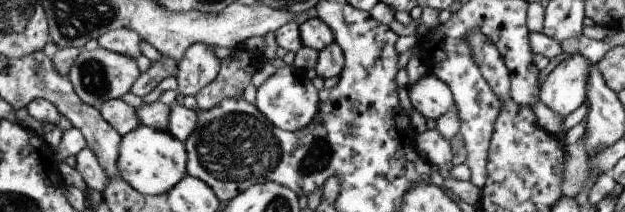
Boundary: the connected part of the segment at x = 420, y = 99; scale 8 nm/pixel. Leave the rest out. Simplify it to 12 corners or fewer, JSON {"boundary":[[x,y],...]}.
{"boundary":[[427,72],[406,86],[410,106],[437,120],[454,108],[448,86]]}

